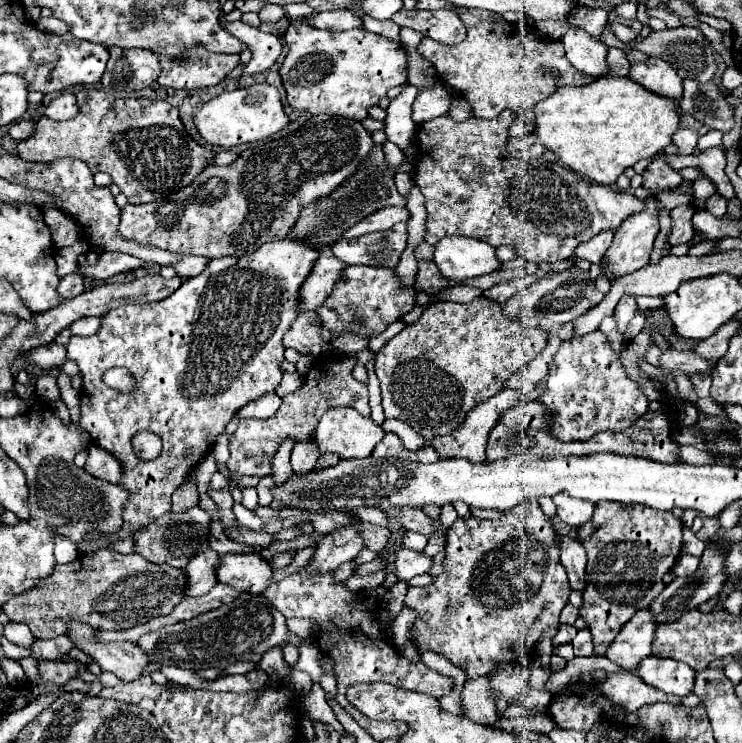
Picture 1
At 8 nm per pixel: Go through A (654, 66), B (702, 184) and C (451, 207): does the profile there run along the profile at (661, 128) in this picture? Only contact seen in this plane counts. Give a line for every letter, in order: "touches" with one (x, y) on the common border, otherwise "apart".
A: touches (651, 91)
B: apart
C: touches (581, 176)

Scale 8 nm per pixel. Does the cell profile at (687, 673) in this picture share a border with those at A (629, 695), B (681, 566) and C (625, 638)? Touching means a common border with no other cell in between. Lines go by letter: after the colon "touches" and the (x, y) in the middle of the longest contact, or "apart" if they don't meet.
A: touches (655, 687)
B: apart
C: touches (642, 660)

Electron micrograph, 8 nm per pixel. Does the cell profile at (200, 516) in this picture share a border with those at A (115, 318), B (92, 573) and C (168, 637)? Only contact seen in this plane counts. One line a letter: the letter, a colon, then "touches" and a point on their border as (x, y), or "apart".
A: touches (152, 521)
B: touches (157, 563)
C: apart

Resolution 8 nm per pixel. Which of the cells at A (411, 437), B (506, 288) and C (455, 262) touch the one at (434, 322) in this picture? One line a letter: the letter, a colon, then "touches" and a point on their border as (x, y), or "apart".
A: touches (411, 427)
B: touches (492, 299)
C: apart

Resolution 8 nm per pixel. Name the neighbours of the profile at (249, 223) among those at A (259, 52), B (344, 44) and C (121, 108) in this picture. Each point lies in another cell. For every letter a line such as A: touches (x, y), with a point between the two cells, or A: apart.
A: apart
B: touches (337, 115)
C: touches (170, 193)

